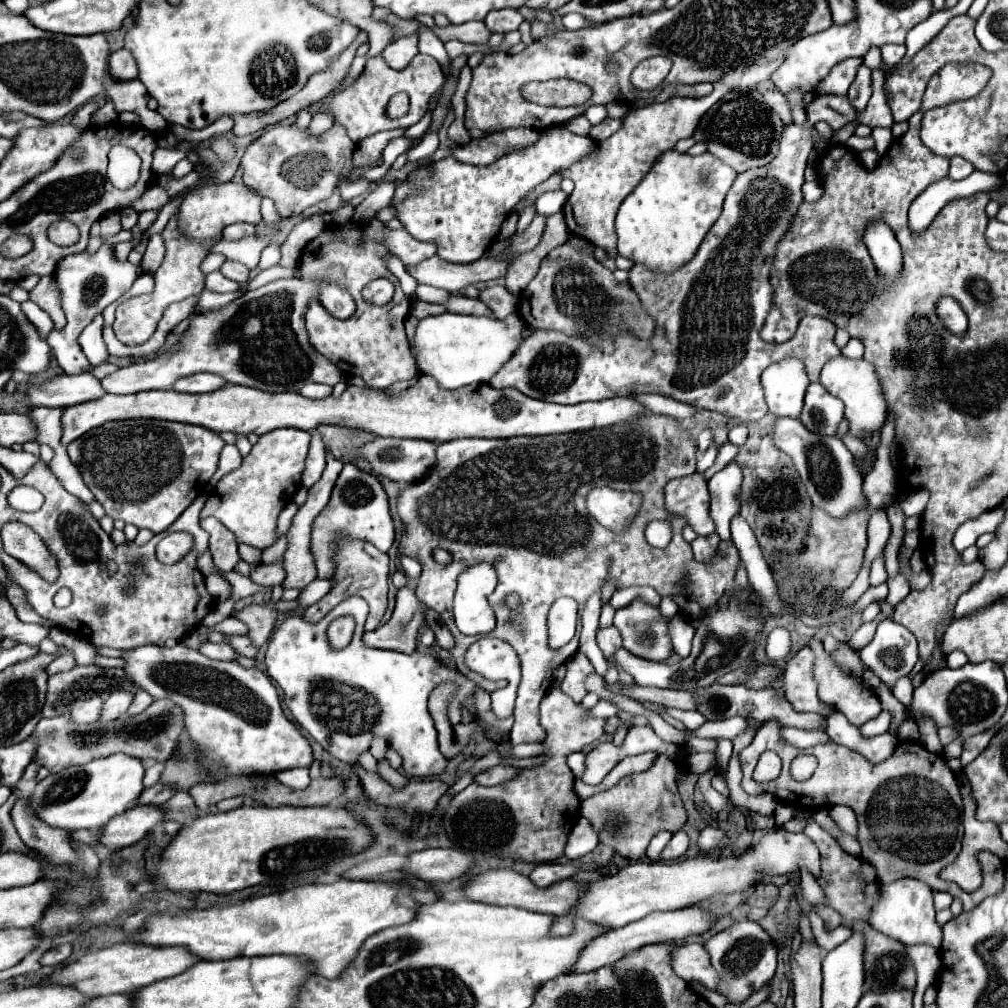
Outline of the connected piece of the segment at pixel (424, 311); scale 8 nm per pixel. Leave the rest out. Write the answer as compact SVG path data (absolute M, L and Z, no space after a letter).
M415 301L411 307L411 315L415 315L417 319L423 317L431 317L431 315L439 315L443 313L445 307L443 305L435 305L435 303L425 303L425 301Z

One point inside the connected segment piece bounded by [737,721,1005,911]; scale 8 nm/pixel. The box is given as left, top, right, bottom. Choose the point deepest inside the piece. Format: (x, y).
(906, 806)

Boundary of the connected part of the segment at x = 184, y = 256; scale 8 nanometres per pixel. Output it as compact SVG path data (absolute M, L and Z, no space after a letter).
M177 211L171 215L169 223L165 225L163 239L165 239L167 253L165 253L163 265L155 273L155 291L151 295L127 299L125 303L117 307L113 331L117 339L123 341L125 345L137 345L137 343L147 341L153 335L153 325L157 325L167 305L199 295L205 287L205 273L201 271L201 263L217 241L209 241L209 245L201 245L201 241L189 241L189 237L181 237L181 233L177 233Z

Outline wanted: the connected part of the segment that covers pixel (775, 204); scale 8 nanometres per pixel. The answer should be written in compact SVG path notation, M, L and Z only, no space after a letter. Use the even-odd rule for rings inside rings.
M817 95L807 107L807 121L803 125L783 125L783 135L779 143L777 157L759 169L749 169L735 177L721 217L705 235L693 261L677 269L673 275L649 271L645 265L633 265L629 269L629 283L639 295L645 311L655 319L657 327L651 339L637 339L631 333L619 335L613 339L603 339L595 345L589 345L581 337L569 337L557 331L537 329L531 333L515 351L515 355L503 365L503 369L489 381L493 389L515 387L527 397L535 397L551 403L583 403L583 401L603 401L617 395L641 395L641 393L659 393L673 397L683 403L691 403L699 409L709 409L739 421L759 421L767 413L765 395L761 387L761 373L785 357L797 357L805 363L805 371L811 383L819 381L823 365L837 357L841 351L833 343L835 325L823 317L803 317L793 339L785 343L767 343L761 339L759 331L769 313L769 263L773 261L775 249L781 237L787 233L799 205L803 203L801 187L805 183L805 165L809 151L813 149L811 129L815 123L825 121L833 131L853 123L857 119L857 109L843 95Z

